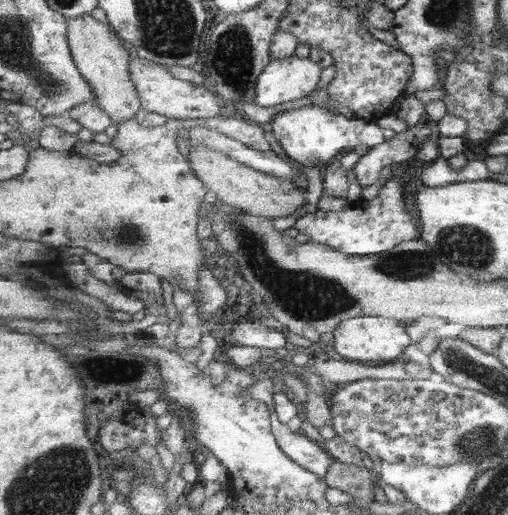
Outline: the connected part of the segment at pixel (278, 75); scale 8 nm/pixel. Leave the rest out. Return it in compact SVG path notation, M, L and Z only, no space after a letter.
M290 56L276 59L265 66L257 78L255 104L272 108L284 102L304 98L316 90L322 76L322 66L309 58Z

